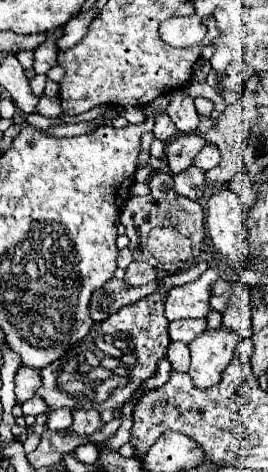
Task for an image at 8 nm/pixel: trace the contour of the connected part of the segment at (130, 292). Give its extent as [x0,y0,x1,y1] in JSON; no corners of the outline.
[90,278,156,322]

